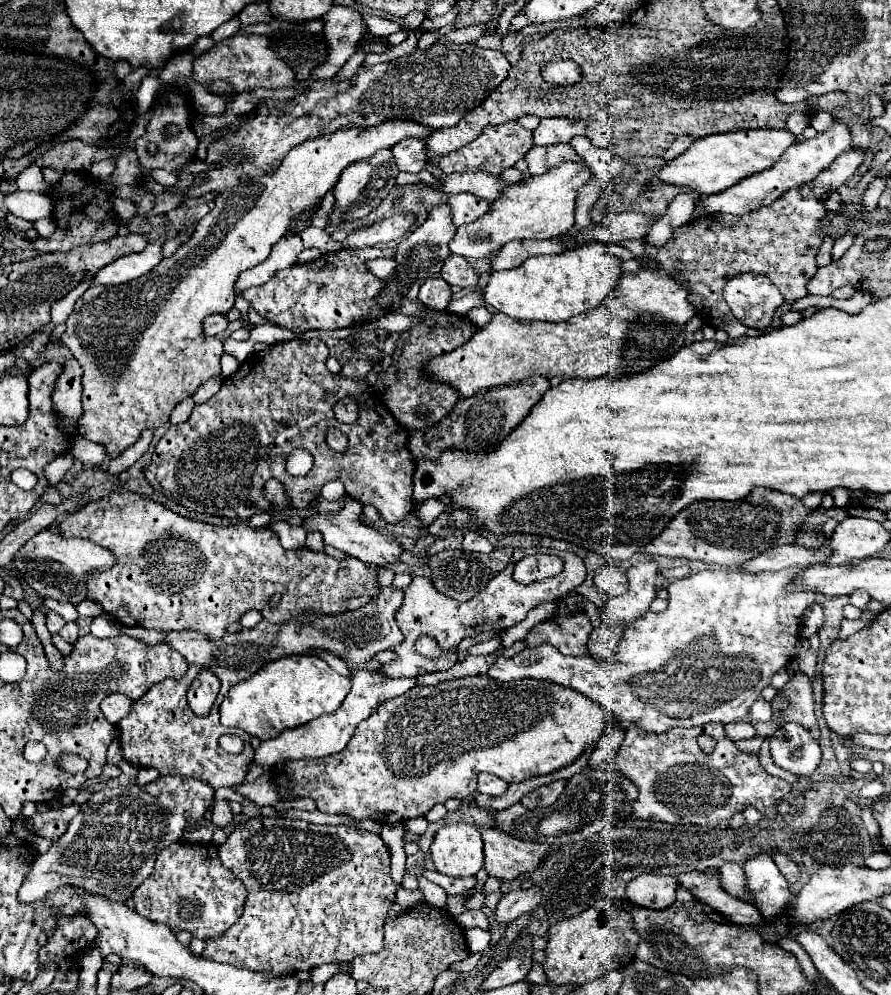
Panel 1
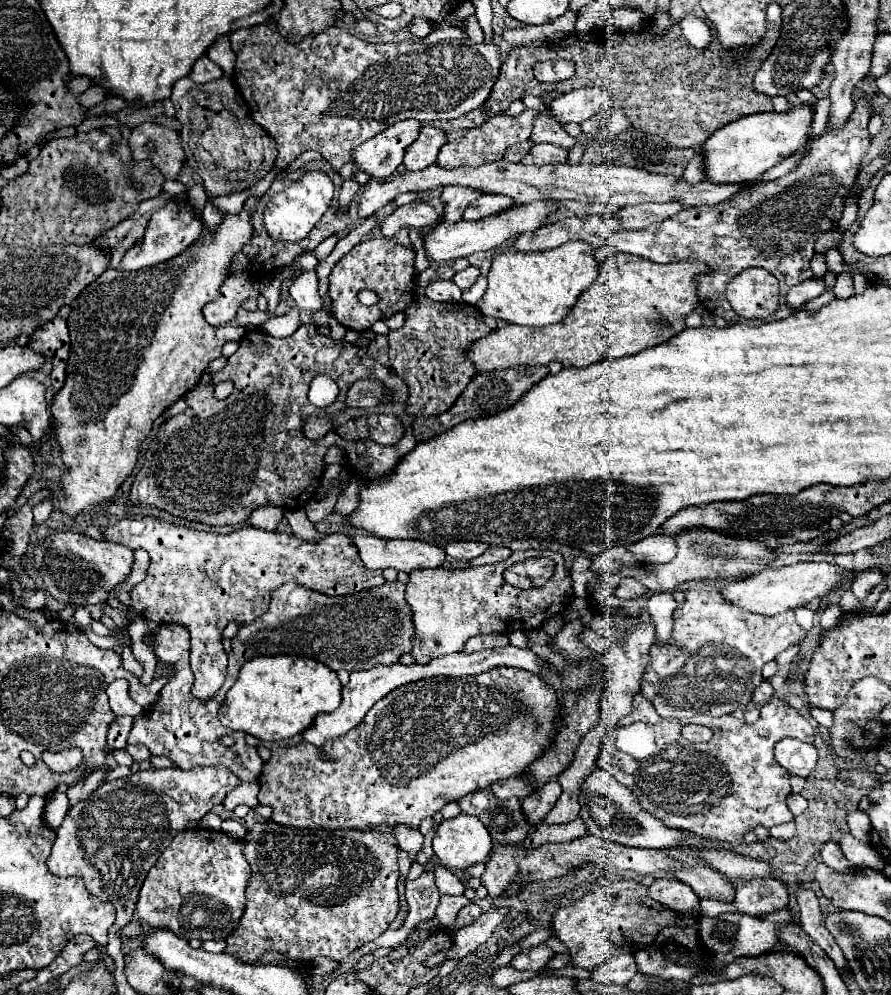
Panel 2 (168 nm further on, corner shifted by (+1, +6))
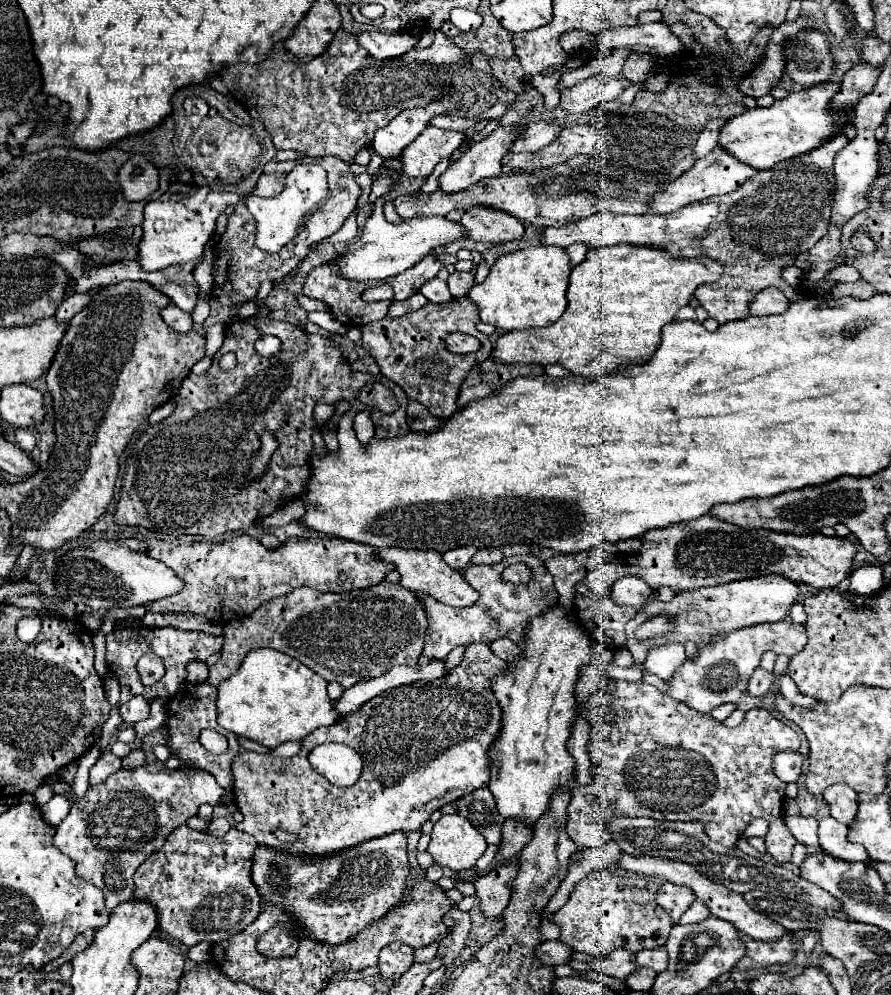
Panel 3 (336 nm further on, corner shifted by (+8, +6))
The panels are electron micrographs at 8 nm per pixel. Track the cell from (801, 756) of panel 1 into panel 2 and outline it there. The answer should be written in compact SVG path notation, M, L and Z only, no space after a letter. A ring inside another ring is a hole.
M782 738L780 742L776 742L774 756L782 768L802 778L806 778L814 770L816 760L818 760L818 752L814 744L800 742L796 738Z

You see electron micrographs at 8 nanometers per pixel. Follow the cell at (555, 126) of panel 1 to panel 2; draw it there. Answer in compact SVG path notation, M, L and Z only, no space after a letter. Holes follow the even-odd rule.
M582 88L556 98L550 104L550 110L560 124L570 124L570 122L582 124L584 120L596 116L608 106L610 106L608 92L600 88Z

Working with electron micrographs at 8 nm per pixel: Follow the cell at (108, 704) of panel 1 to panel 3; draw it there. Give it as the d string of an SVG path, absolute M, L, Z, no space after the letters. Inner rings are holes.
M133 696L127 704L119 706L119 712L127 724L135 724L149 718L149 702L141 700L141 696Z

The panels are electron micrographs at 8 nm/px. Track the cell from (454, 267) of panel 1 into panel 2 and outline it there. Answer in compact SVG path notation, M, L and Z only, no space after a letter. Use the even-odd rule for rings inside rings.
M468 266L466 270L460 270L460 272L456 272L456 276L454 276L454 282L456 282L456 286L458 288L462 288L462 290L468 290L474 282L476 282L476 278L480 276L480 270L476 268L476 266Z

